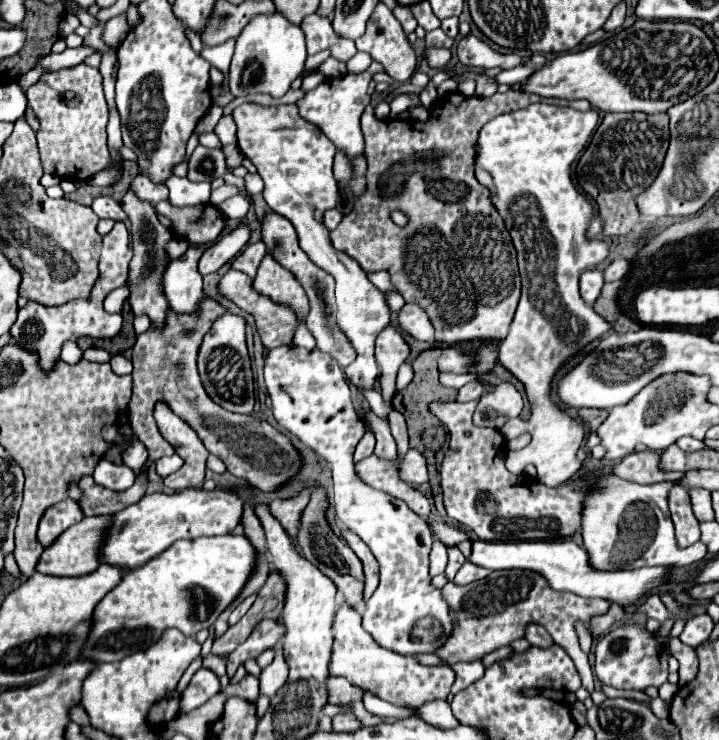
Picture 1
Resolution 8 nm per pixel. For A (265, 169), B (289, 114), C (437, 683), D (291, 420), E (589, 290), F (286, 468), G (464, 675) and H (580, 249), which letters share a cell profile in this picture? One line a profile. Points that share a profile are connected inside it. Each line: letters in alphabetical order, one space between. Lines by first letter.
A B
C
D
E
F
G
H

